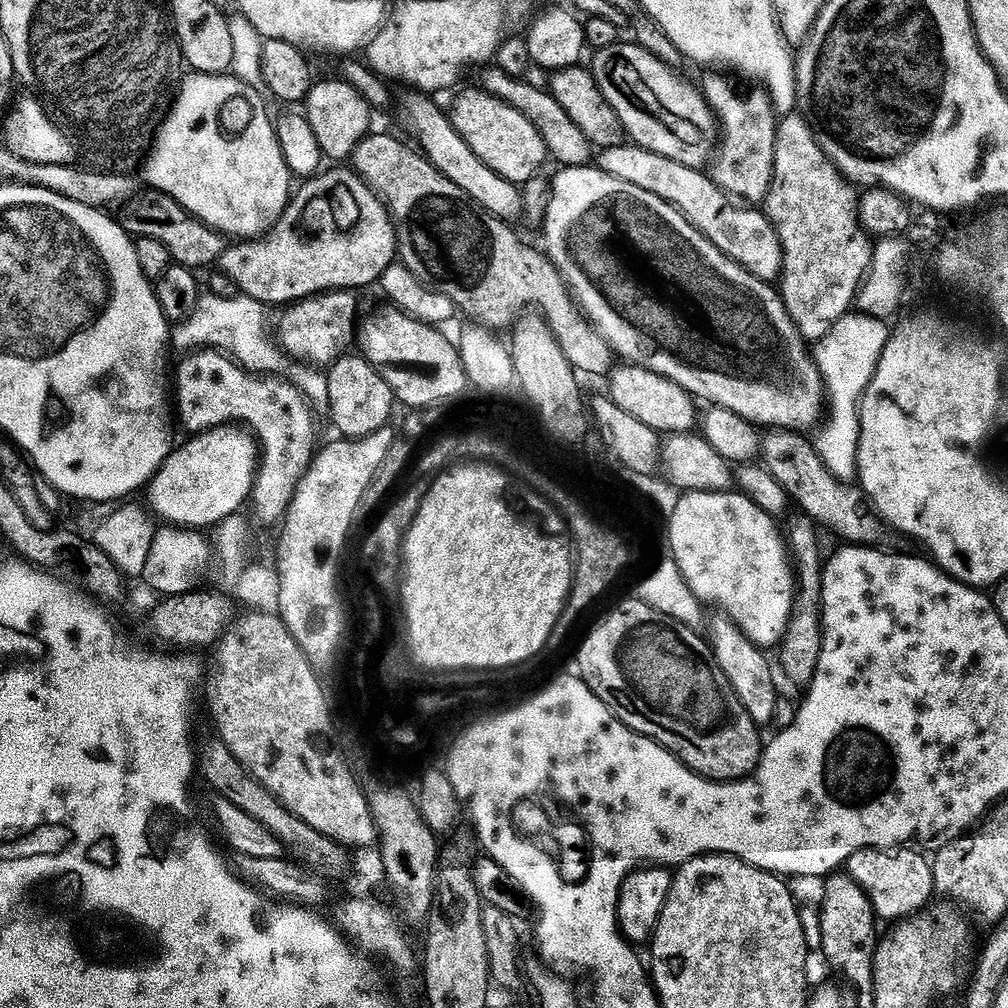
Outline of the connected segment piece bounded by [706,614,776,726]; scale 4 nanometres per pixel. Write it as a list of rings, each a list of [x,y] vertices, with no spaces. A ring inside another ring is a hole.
[[[722,614],[709,619],[706,631],[710,634],[710,642],[714,652],[713,661],[728,680],[735,695],[743,704],[747,714],[758,726],[764,726],[774,716],[776,710],[776,692],[772,680],[772,672],[765,658],[767,656],[755,644],[749,642],[741,634],[739,628]]]

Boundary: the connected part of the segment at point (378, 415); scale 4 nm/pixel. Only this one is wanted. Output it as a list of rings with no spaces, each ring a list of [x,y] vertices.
[[[343,356],[327,371],[329,384],[329,415],[345,439],[357,440],[387,425],[392,414],[396,399],[389,384],[385,381],[379,369],[369,364],[362,356]]]

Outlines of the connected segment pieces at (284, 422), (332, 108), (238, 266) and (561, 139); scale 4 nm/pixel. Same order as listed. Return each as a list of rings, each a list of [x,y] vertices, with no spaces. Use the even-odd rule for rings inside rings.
[[[201,349],[195,351],[184,358],[176,372],[176,396],[174,392],[174,398],[178,400],[178,414],[181,422],[185,428],[190,430],[189,433],[199,434],[204,431],[208,431],[212,428],[227,427],[227,426],[241,426],[247,431],[251,432],[253,437],[257,440],[260,447],[260,457],[258,460],[258,466],[261,468],[307,468],[309,469],[311,463],[314,461],[315,455],[318,450],[318,443],[316,444],[316,417],[315,411],[304,397],[303,393],[295,387],[291,382],[276,377],[276,376],[265,376],[255,375],[249,373],[245,368],[240,366],[236,360],[232,359],[229,355],[226,355],[216,349]]]
[[[341,78],[313,83],[306,101],[306,115],[310,122],[310,130],[314,130],[314,138],[318,138],[318,146],[325,157],[329,156],[336,162],[344,162],[351,157],[364,137],[373,131],[372,114],[374,108],[354,86]]]
[[[337,168],[340,169],[326,170],[307,179],[305,185],[295,191],[282,219],[267,236],[233,243],[223,252],[217,267],[240,287],[237,289],[243,295],[265,306],[291,306],[297,300],[319,296],[321,292],[361,290],[371,284],[373,287],[389,265],[395,263],[398,254],[396,230],[383,201],[352,169]]]
[[[497,66],[487,67],[481,72],[483,72],[481,89],[508,105],[514,106],[519,113],[522,113],[538,130],[544,145],[548,148],[549,155],[554,160],[556,158],[559,165],[563,167],[583,166],[589,163],[590,151],[592,151],[591,144],[585,135],[578,130],[578,126],[574,126],[573,120],[562,110],[559,102],[553,98],[549,91],[543,90],[539,86],[532,86],[523,79],[508,76]]]

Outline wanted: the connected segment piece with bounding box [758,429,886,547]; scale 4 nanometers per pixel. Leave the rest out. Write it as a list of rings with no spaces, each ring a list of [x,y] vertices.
[[[771,429],[759,441],[759,459],[761,465],[784,489],[787,497],[796,502],[806,516],[817,525],[826,526],[845,543],[852,546],[873,547],[882,544],[883,521],[869,516],[868,506],[863,493],[845,481],[838,481],[823,465],[813,443],[805,435],[795,431]]]

